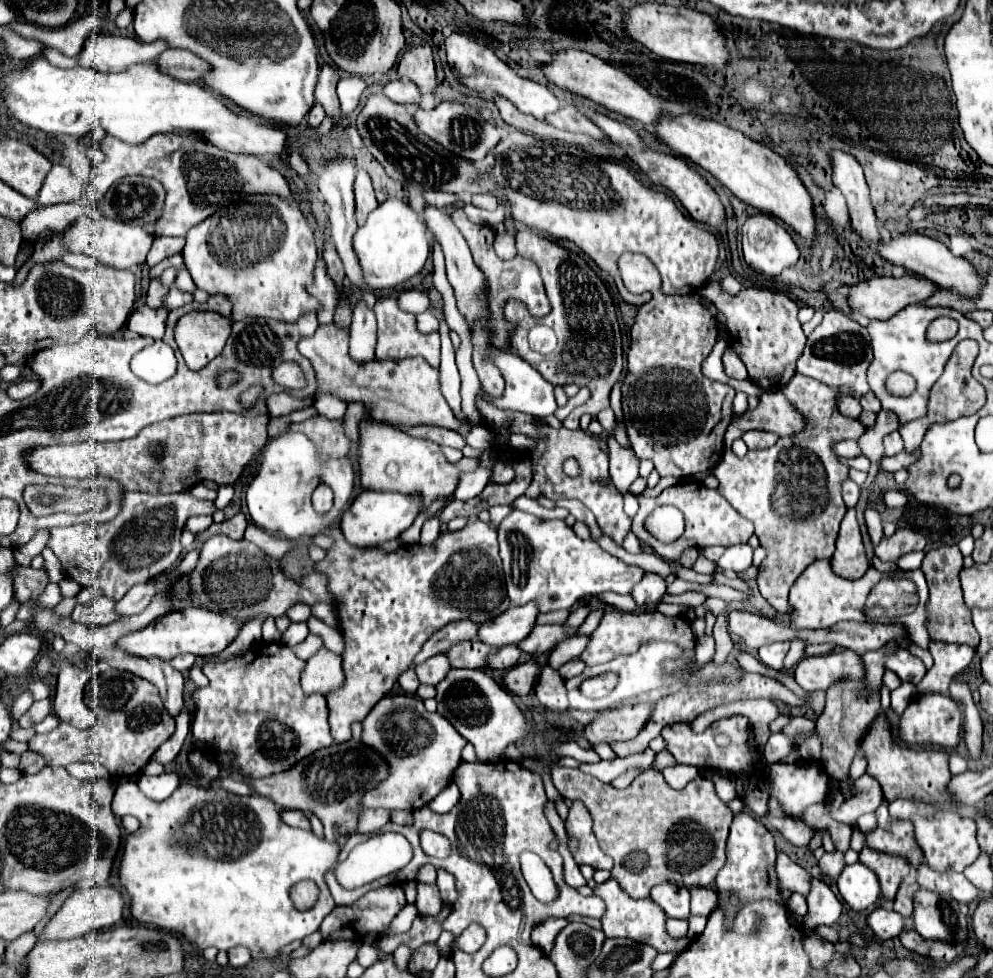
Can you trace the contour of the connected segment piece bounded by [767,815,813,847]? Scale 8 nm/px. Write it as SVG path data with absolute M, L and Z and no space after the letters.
M767 815L767 821L795 847L805 847L813 837L813 829L807 827L803 821L791 817L775 817L775 815Z

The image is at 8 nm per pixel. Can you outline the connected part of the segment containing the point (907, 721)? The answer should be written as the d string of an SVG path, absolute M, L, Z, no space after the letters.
M917 695L915 701L911 701L911 705L905 709L903 717L901 717L901 733L899 739L905 741L905 745L921 745L921 743L935 743L941 747L957 747L957 743L963 737L963 713L959 711L957 701L953 701L951 697L945 695L927 695L921 697Z

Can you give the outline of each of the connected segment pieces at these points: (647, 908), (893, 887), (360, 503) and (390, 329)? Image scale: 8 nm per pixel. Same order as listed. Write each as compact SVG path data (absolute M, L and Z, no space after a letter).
M613 877L605 883L601 883L601 885L595 885L593 893L597 897L601 897L607 905L607 913L601 919L605 937L627 937L627 939L633 939L637 943L647 943L653 949L657 949L659 953L683 951L683 947L687 947L687 943L689 943L687 937L685 939L673 939L673 937L667 935L667 929L665 929L665 919L667 917L665 917L665 913L659 905L655 905L651 899L633 899L633 897L629 897Z
M865 847L859 853L859 863L863 863L865 867L871 867L871 871L877 875L879 885L881 885L881 899L887 899L887 903L883 903L883 905L889 907L893 903L893 897L895 897L901 881L911 871L911 865L907 863L907 859L883 855L875 849Z
M361 491L359 497L351 503L351 507L341 517L341 531L357 549L369 549L381 545L385 541L397 539L419 515L419 499L403 495L403 493L383 493L383 491Z
M391 297L379 299L373 311L375 311L375 317L377 317L377 325L379 325L377 351L375 351L375 357L379 361L387 361L387 359L397 361L397 359L407 359L407 357L413 357L413 355L421 355L421 357L427 359L427 363L431 367L439 367L441 341L439 341L439 333L437 331L433 331L433 333L419 333L415 315L401 311L397 307L397 301L391 299Z

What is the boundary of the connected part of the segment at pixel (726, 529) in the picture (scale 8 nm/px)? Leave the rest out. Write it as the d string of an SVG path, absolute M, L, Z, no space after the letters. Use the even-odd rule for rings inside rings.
M695 481L669 487L659 497L655 497L655 499L653 497L645 497L643 493L631 493L631 495L639 501L639 511L637 511L635 519L633 519L633 533L637 535L637 539L645 541L659 557L663 557L667 561L677 561L687 547L697 547L697 549L705 549L709 545L725 545L725 547L729 547L729 545L737 545L737 543L747 543L747 539L753 535L753 523L747 521L745 517L741 517L719 495L719 491L707 489L705 485L695 483ZM657 505L673 505L673 507L681 509L683 515L685 515L685 533L677 541L673 541L673 543L661 543L661 541L657 541L643 527L643 519L647 519Z

